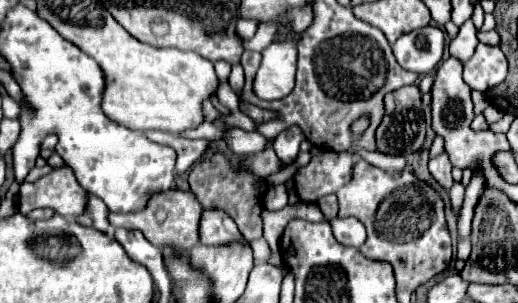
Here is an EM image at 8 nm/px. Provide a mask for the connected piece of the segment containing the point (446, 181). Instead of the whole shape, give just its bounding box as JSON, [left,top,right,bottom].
[430,152,454,190]

